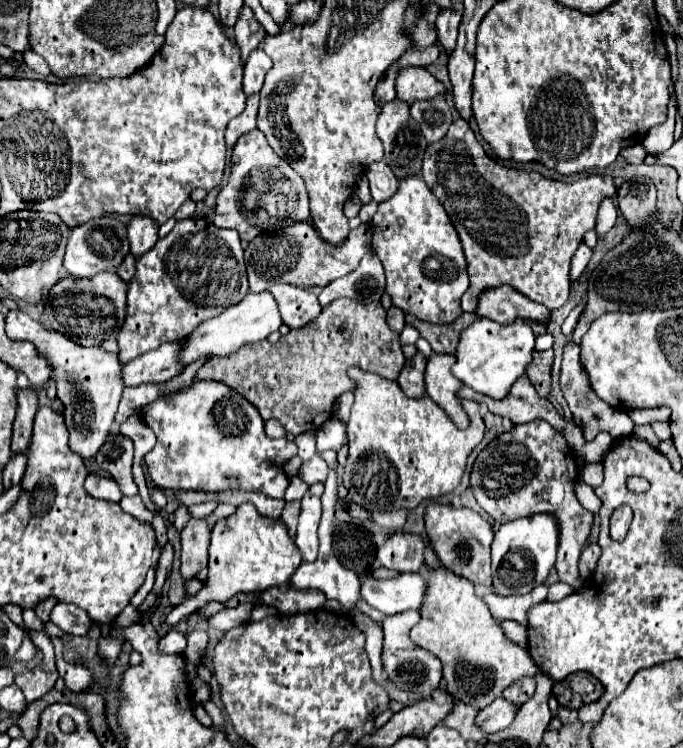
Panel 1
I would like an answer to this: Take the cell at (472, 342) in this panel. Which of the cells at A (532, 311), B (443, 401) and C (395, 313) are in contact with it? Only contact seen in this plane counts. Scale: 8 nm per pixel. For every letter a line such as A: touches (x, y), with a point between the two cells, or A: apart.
A: touches (505, 322)
B: touches (453, 374)
C: apart

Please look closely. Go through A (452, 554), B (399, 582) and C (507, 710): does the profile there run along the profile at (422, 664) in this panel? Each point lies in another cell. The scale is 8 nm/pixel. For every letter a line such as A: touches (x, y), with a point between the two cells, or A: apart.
A: apart
B: touches (401, 611)
C: apart

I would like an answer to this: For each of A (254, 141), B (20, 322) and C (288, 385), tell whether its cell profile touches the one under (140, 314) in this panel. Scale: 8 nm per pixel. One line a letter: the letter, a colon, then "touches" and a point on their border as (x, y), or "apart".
A: touches (225, 228)
B: touches (119, 359)
C: apart

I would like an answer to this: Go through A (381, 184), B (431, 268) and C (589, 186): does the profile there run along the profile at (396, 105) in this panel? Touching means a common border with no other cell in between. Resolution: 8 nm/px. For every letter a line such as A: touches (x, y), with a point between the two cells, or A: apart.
A: touches (391, 169)
B: touches (409, 175)
C: touches (422, 159)

